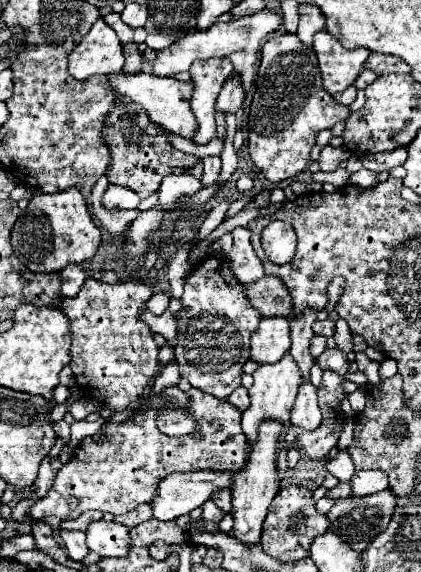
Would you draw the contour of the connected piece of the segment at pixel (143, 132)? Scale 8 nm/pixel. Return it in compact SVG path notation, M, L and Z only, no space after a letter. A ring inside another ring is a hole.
M119 96L115 98L111 116L105 122L103 136L111 148L111 158L113 158L113 162L107 170L109 182L127 186L127 188L135 190L141 198L151 196L167 174L175 174L175 172L179 174L185 168L189 168L191 164L195 164L193 156L187 156L169 144L167 136L161 134L161 128L157 124L153 124L139 106L133 106L133 104L127 106L123 102L123 98L119 98Z

